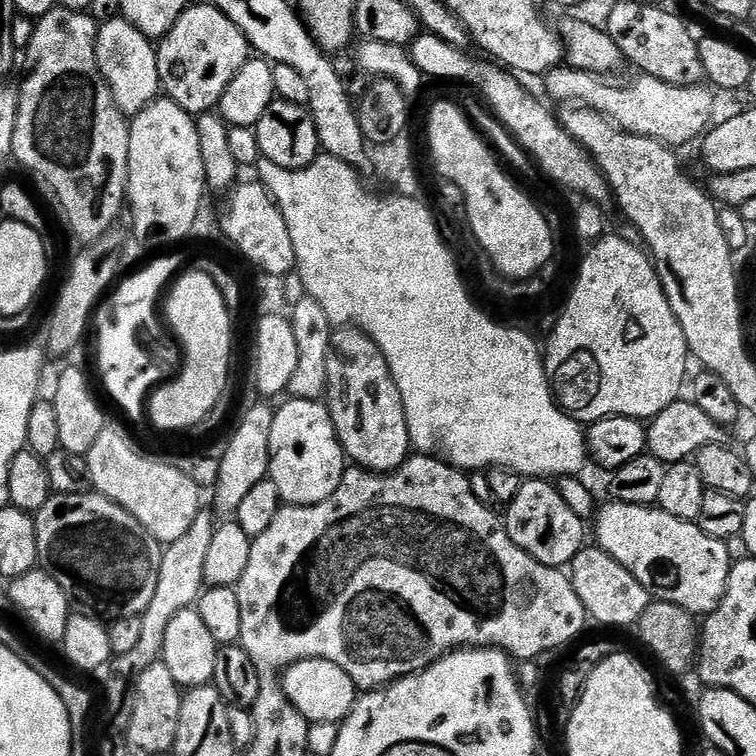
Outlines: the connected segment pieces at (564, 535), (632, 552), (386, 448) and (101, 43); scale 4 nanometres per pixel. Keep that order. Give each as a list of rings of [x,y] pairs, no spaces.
[[[525,479],[514,502],[506,506],[506,512],[506,527],[512,541],[546,566],[563,569],[571,565],[573,558],[585,547],[585,521],[580,520],[570,506],[566,506],[559,487],[547,479]]]
[[[608,502],[601,507],[594,517],[596,524],[595,543],[614,560],[626,568],[646,588],[649,595],[657,601],[673,603],[682,607],[696,618],[703,618],[713,612],[722,602],[726,594],[726,582],[734,561],[728,553],[727,543],[718,538],[710,538],[699,523],[682,518],[674,518],[674,514],[666,514],[658,506],[634,506]]]
[[[340,326],[330,338],[330,346],[326,354],[326,378],[328,390],[326,403],[328,413],[332,415],[334,430],[344,448],[344,455],[355,467],[364,468],[368,472],[387,474],[397,472],[413,451],[410,434],[406,426],[406,414],[402,406],[402,394],[398,394],[398,386],[388,369],[388,363],[376,344],[360,329],[351,326]]]
[[[117,18],[99,25],[96,33],[98,70],[106,86],[110,86],[110,94],[118,110],[125,117],[138,115],[147,104],[151,104],[161,95],[156,49],[157,45],[147,40],[138,30],[134,30],[134,26],[130,26],[126,19]]]

